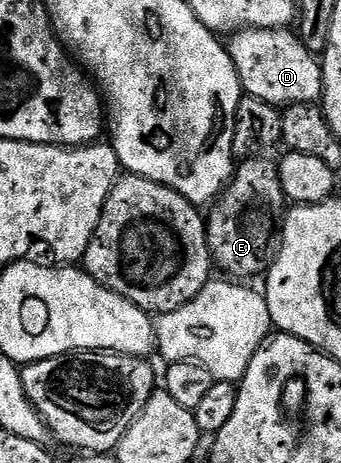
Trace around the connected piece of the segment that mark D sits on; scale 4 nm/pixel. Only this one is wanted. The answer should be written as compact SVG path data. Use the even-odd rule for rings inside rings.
M244 27L229 40L231 61L246 95L261 98L266 104L313 104L323 95L323 70L320 61L303 45L294 31L281 28Z

